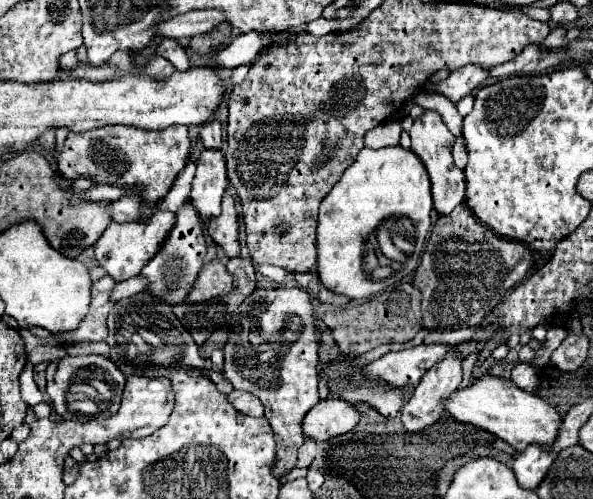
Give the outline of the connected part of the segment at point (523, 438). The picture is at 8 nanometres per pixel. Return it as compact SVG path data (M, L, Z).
M484 374L482 378L476 378L470 386L452 392L450 398L444 398L444 410L462 424L480 426L482 430L500 436L516 452L522 452L532 442L544 446L552 444L562 422L556 408L552 408L548 402L540 400L530 392L520 390L512 380L494 374Z

